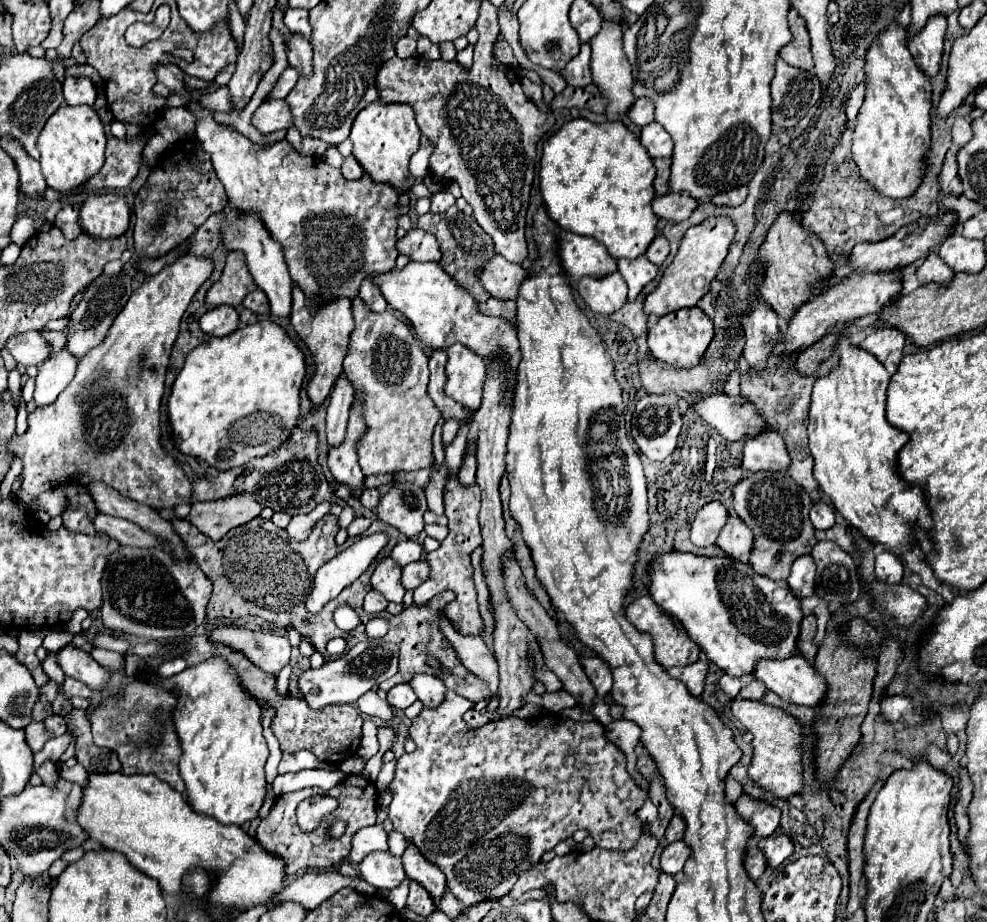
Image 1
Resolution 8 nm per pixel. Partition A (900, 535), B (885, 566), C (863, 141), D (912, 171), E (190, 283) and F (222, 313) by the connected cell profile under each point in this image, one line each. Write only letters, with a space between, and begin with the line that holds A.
A
B
C D
E
F

